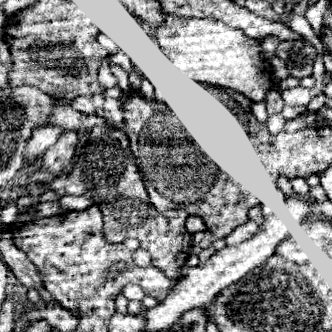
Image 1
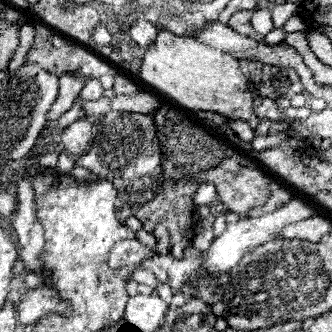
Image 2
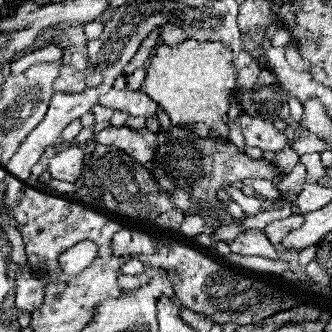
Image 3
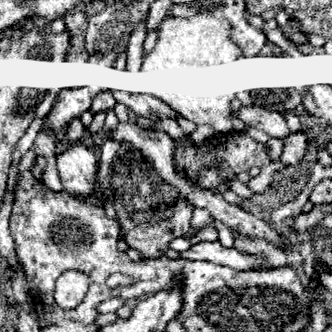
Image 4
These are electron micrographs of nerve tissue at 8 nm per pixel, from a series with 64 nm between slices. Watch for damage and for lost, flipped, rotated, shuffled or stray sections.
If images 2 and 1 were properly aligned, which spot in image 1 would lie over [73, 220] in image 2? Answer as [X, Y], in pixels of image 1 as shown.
[56, 242]

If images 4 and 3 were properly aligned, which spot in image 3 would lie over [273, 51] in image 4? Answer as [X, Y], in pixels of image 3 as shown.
[263, 84]

